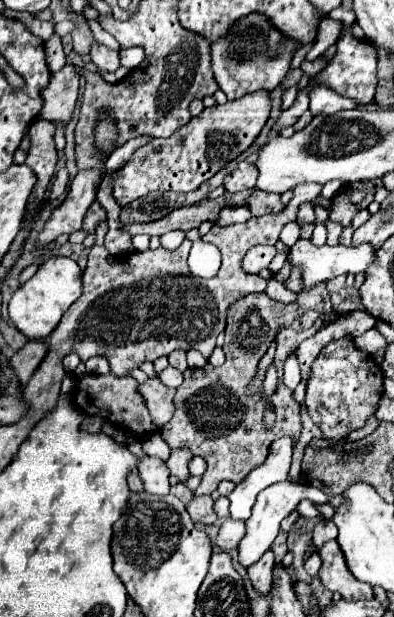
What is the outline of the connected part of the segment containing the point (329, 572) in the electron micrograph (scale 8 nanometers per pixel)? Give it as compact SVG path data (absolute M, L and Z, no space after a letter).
M330 540L322 548L318 548L318 554L322 558L318 576L330 592L340 592L344 600L366 600L374 596L372 586L356 580L346 568L346 560L336 540Z

